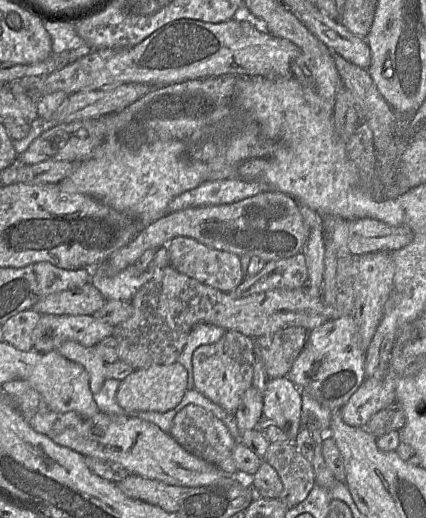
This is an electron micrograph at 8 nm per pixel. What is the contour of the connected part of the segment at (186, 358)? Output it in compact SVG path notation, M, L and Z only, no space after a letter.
M200 323L195 325L187 339L187 342L179 355L177 362L180 363L187 371L188 380L187 387L188 389L194 389L193 381L193 367L192 367L192 355L194 351L201 345L209 345L216 343L225 333L223 328Z

